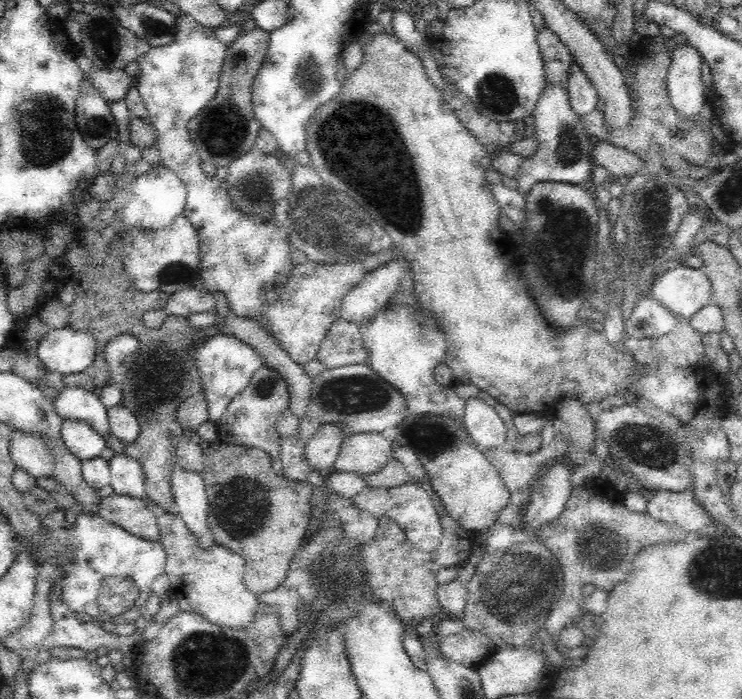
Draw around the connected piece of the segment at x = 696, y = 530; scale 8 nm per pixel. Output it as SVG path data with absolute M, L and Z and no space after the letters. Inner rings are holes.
M690 487L680 492L652 491L647 502L647 513L656 520L681 526L690 538L703 535L712 522L706 509L695 500Z

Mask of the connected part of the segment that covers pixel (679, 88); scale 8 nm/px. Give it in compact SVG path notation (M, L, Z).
M688 43L677 45L671 52L667 93L674 110L686 121L701 118L700 110L708 101L700 80L702 63L702 55Z

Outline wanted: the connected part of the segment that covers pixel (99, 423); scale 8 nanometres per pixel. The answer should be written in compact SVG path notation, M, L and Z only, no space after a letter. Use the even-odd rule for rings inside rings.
M64 387L54 399L54 407L62 420L84 421L102 435L104 440L108 439L111 433L108 410L97 393L80 387Z

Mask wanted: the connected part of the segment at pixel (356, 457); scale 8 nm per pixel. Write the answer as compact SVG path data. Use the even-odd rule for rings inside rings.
M350 433L341 444L340 452L332 470L336 472L355 472L365 477L378 472L385 464L388 464L388 460L393 457L394 447L395 444L391 444L384 439L381 433Z

